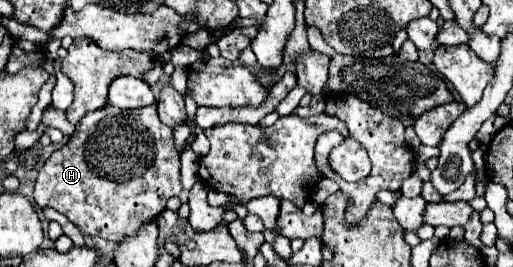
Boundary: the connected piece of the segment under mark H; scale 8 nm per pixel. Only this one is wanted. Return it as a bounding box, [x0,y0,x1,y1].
[35,103,183,241]

